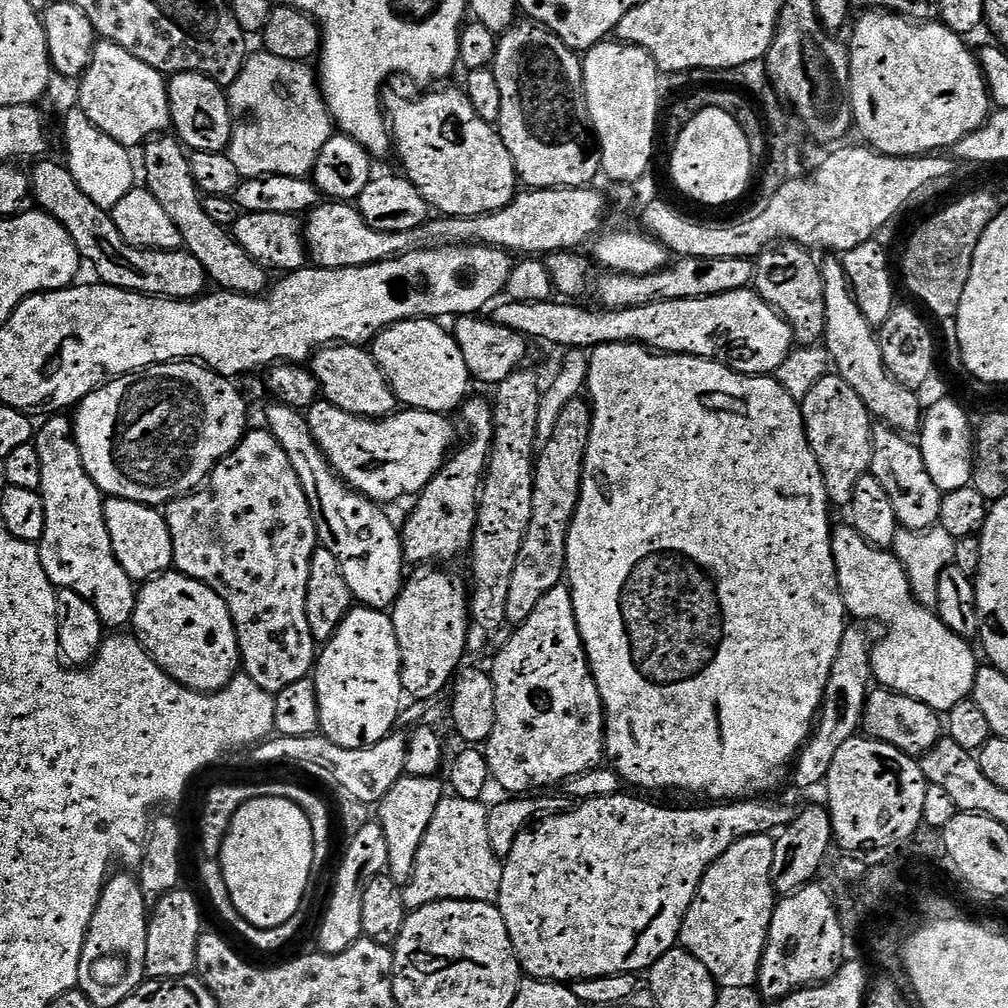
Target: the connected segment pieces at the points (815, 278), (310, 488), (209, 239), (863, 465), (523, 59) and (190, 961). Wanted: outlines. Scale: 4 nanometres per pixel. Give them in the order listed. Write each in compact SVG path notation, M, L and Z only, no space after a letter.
M781 240L775 246L764 249L754 260L754 290L766 303L780 313L780 317L790 326L793 341L797 345L820 344L824 339L826 326L826 290L822 286L820 264L813 253L800 247L793 240Z
M283 402L272 403L276 404L264 412L264 420L268 423L265 425L278 446L286 450L286 458L290 458L290 466L294 466L294 474L298 474L302 490L306 490L317 541L338 558L342 578L346 578L346 586L350 586L353 601L365 608L391 609L406 579L401 529L375 500L354 491L340 479L318 446L308 425L308 417L301 409Z
M161 134L145 143L144 172L142 168L142 184L154 198L158 198L162 210L178 226L178 234L182 234L183 251L190 253L198 262L202 262L202 270L206 270L209 281L217 289L242 294L243 296L259 296L269 287L269 269L264 268L233 238L227 227L219 225L206 214L203 209L202 193L194 182L194 174L190 174L189 153L183 144L172 134Z
M829 374L811 387L804 400L799 401L800 413L804 419L806 438L810 442L810 450L814 450L814 458L818 458L818 466L822 470L822 478L826 486L829 505L847 509L851 495L854 494L854 485L858 478L869 475L872 466L872 430L874 417L868 411L866 402L858 398L858 390L850 386L839 374Z
M527 18L507 28L505 32L499 33L496 41L496 56L490 65L494 78L498 78L498 91L502 94L502 114L498 131L506 150L510 150L510 158L514 162L516 179L525 189L534 188L586 188L593 183L592 179L601 175L600 154L590 139L590 128L586 123L586 109L584 107L584 65L581 57L573 49L562 43L549 28L543 28Z
M184 886L170 890L150 909L146 934L145 973L153 980L169 980L193 975L201 935L200 904L196 901L195 894L187 892Z

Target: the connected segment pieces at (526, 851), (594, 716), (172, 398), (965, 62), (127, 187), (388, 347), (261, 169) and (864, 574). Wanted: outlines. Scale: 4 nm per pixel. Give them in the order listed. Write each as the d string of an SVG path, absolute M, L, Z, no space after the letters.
M617 794L615 796L593 796L591 800L585 800L577 803L576 809L573 812L560 812L557 816L548 814L539 822L533 823L531 826L524 829L518 834L518 838L514 842L514 846L510 850L508 859L503 861L504 869L502 870L502 886L500 887L500 898L498 907L502 918L506 922L506 930L510 934L510 942L516 951L516 957L520 963L523 975L534 980L555 980L557 982L571 982L573 980L585 980L586 978L598 978L599 976L609 976L610 974L622 974L623 972L630 972L633 974L643 973L645 970L652 967L654 962L658 962L658 958L662 958L662 954L666 954L671 948L677 947L680 938L680 927L684 921L684 916L688 913L689 906L692 905L692 899L696 896L698 886L704 877L704 871L708 869L719 856L726 854L726 850L730 850L730 846L734 846L734 842L738 842L747 836L767 836L775 833L777 830L782 830L786 827L794 815L794 808L788 804L775 804L774 801L768 800L772 798L749 798L739 802L716 802L711 806L712 808L663 808L660 804L651 804L648 800L639 800L636 796L624 796L625 794Z
M561 582L550 590L550 594L544 595L542 602L534 606L534 614L526 618L524 624L515 629L516 632L504 644L504 649L496 656L496 661L490 667L490 675L494 682L494 698L496 699L496 713L494 714L494 728L490 730L490 738L483 745L482 751L488 759L488 770L493 781L496 780L505 788L508 794L528 794L533 790L548 790L551 784L563 785L572 779L573 776L581 776L584 772L597 767L605 759L604 750L604 703L598 694L598 686L592 677L592 667L588 664L588 655L584 653L584 643L578 630L578 622L574 614L574 602L572 592L568 589L567 583Z
M199 362L155 364L149 368L144 368L141 372L127 372L125 376L109 379L101 384L99 388L95 388L74 409L72 434L76 437L78 454L82 458L82 466L86 470L86 474L90 474L90 478L100 487L100 491L104 493L105 497L117 496L123 500L138 502L139 504L164 506L167 505L169 500L177 500L179 496L186 496L188 493L196 491L201 484L207 481L208 475L212 473L216 465L240 445L240 440L244 437L244 433L249 427L248 404L244 401L243 394L232 384L235 383L229 377L220 376L217 372L204 367Z
M868 10L860 17L855 17L852 28L852 41L847 41L848 61L850 62L850 82L848 93L852 99L852 118L855 131L865 136L867 143L878 152L884 152L887 156L923 156L936 154L941 150L948 150L955 146L963 136L969 136L971 132L984 125L984 121L990 115L990 97L988 84L984 81L984 75L980 72L980 62L975 55L968 53L964 45L965 37L959 32L950 30L939 22L917 22L909 20L906 16L898 16L894 12L883 10Z
M72 106L64 116L64 148L68 151L66 166L74 182L78 182L78 190L82 190L94 206L111 210L137 183L137 169L136 172L132 169L133 153L99 132L79 106Z
M417 318L414 320L400 320L378 333L376 339L371 341L370 351L376 360L376 365L388 380L394 390L397 401L408 408L421 408L427 412L443 412L452 414L465 403L469 395L468 384L470 377L466 358L462 358L462 350L458 350L458 342L447 327L439 328L437 321L432 318Z
M257 52L245 59L243 70L227 89L233 123L227 154L242 178L270 174L307 177L322 146L334 135L334 121L320 95L317 73L299 60Z
M836 526L832 529L832 553L845 613L849 617L857 616L860 620L873 620L884 627L884 640L872 644L872 675L875 683L887 688L889 692L914 698L930 706L935 712L948 713L951 708L958 706L958 702L969 699L973 692L978 669L978 661L972 653L973 645L954 634L954 630L942 623L933 609L919 604L912 596L906 570L893 551L876 548L851 526L843 527Z

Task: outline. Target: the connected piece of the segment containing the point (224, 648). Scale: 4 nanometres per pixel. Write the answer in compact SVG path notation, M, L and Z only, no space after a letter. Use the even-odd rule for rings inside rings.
M162 572L139 585L131 627L153 662L170 678L196 692L225 688L241 667L236 627L226 602L210 586L181 572Z

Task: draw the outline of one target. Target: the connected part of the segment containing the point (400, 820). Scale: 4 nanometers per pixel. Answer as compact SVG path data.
M406 774L398 782L394 782L394 786L390 786L390 790L381 798L378 805L380 811L378 822L382 826L388 855L386 872L395 884L403 886L411 880L416 855L422 846L422 838L426 838L426 830L434 818L434 810L445 796L446 784L439 775L409 776Z

